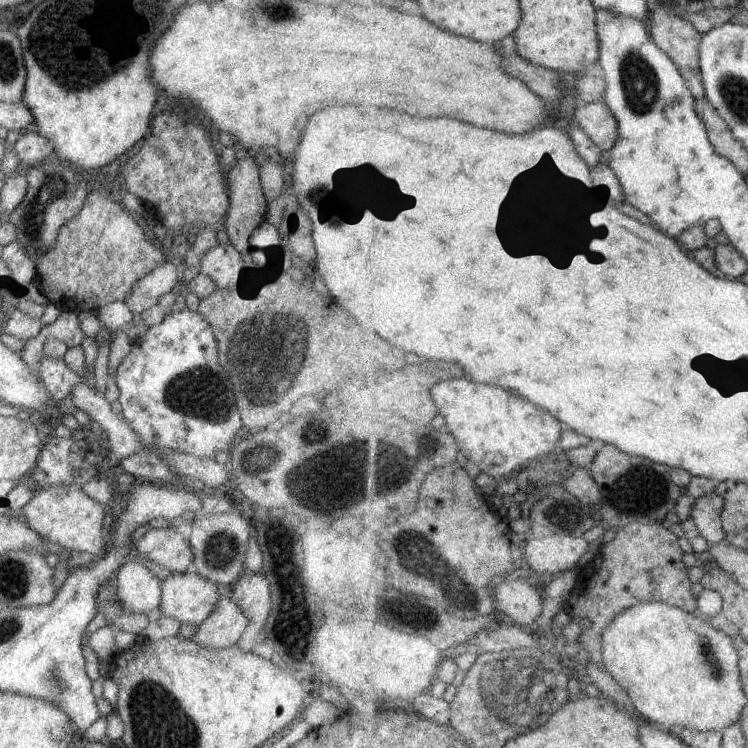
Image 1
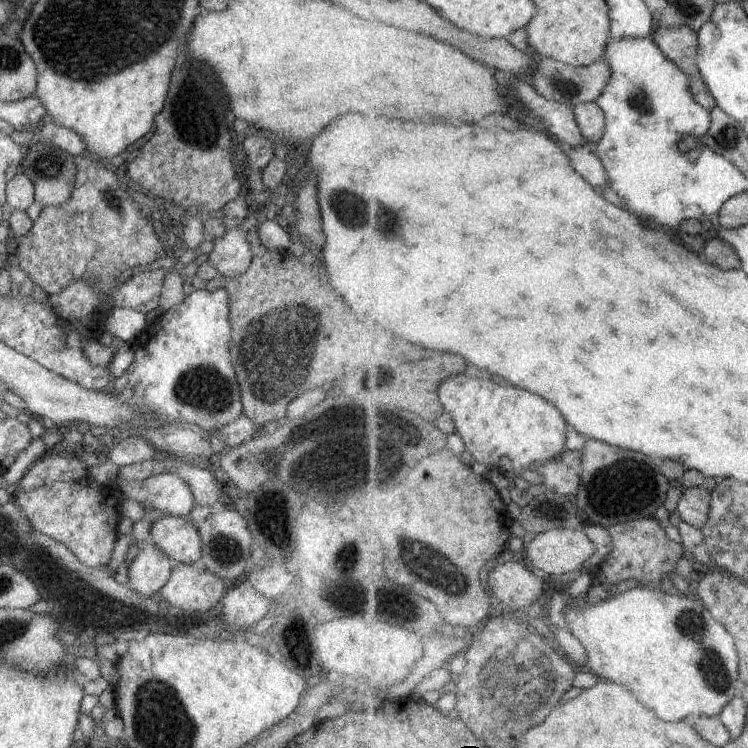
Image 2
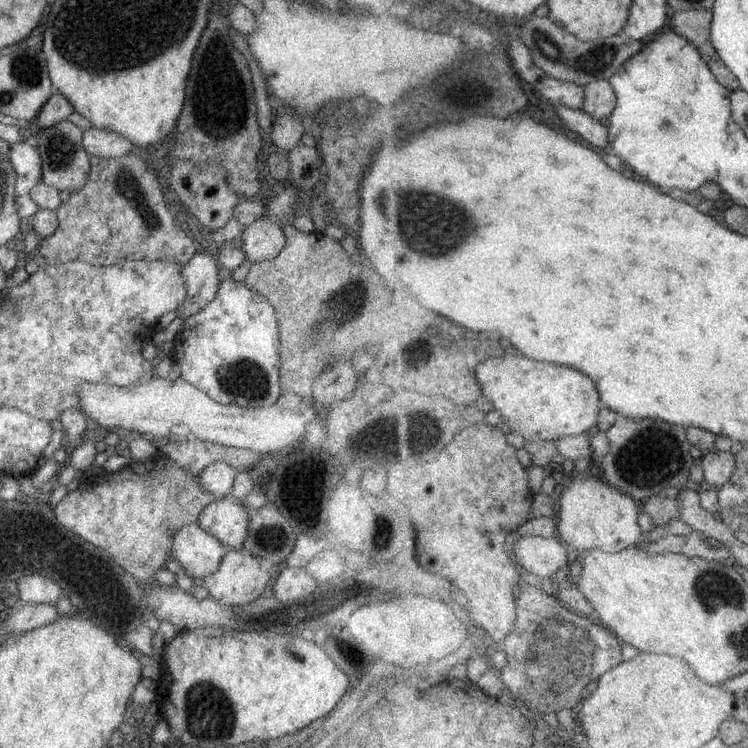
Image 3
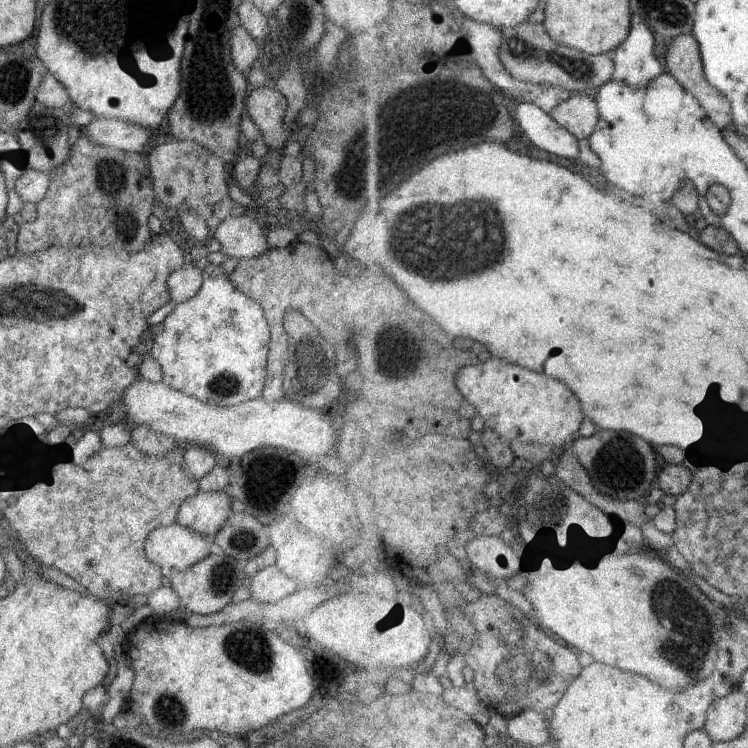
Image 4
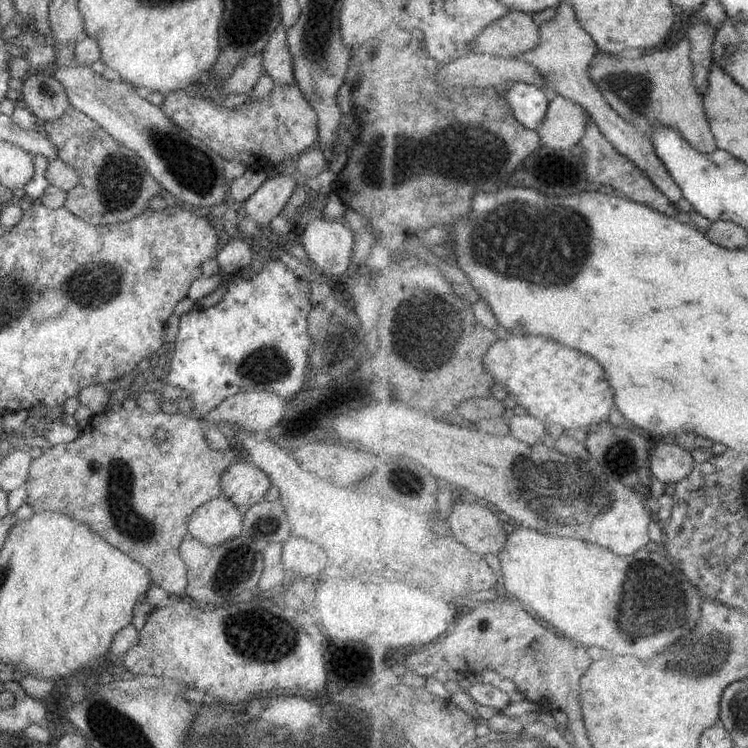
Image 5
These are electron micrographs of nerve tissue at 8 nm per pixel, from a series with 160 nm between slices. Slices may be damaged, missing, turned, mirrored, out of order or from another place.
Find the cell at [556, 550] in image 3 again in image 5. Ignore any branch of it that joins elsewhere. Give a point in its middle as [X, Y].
[474, 524]

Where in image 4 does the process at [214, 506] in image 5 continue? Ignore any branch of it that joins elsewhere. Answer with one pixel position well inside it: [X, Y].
[173, 548]

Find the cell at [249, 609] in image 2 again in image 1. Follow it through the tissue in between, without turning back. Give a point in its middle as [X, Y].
[223, 627]

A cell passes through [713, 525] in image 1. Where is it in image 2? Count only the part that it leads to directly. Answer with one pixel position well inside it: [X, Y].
[695, 505]

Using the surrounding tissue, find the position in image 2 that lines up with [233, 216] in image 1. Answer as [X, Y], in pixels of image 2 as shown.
[233, 216]

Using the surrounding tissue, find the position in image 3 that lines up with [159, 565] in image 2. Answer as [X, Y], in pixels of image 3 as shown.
[195, 564]

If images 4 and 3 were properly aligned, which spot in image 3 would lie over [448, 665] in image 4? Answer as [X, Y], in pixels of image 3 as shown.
[488, 651]

